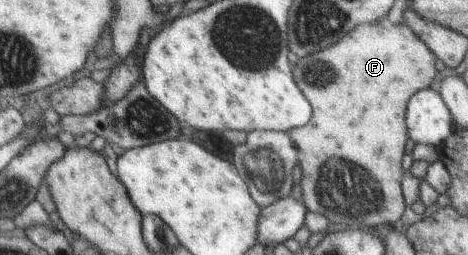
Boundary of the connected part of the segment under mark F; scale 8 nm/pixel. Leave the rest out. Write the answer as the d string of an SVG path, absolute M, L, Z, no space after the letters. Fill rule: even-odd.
M384 20L357 25L343 35L339 43L299 58L292 68L295 83L311 104L313 117L307 125L289 131L298 149L303 203L309 212L325 215L334 230L348 228L375 232L379 225L401 226L407 205L401 189L405 175L401 159L409 139L406 107L412 95L430 88L437 71L436 60L427 44L413 33L409 25ZM339 75L345 77L341 93L333 87L333 83L339 81Z

